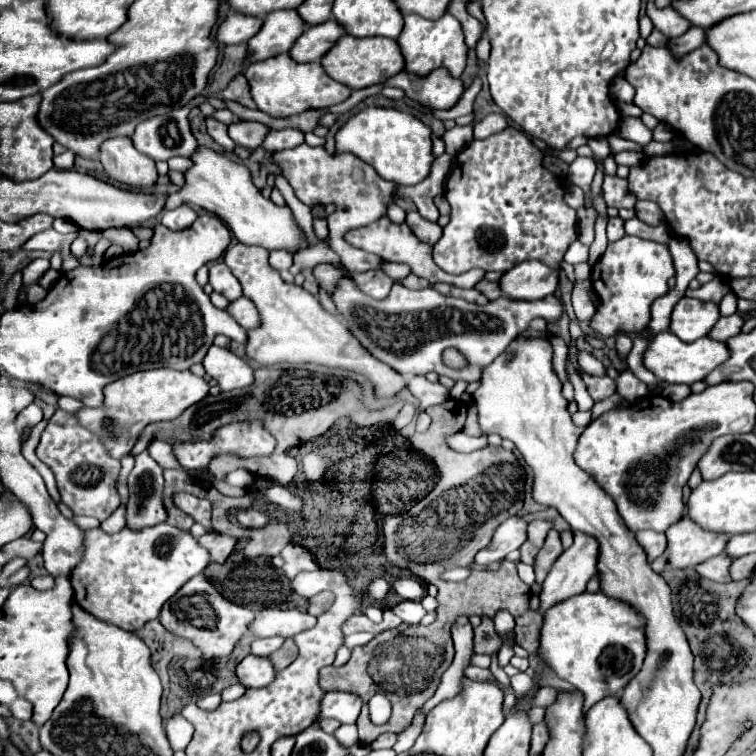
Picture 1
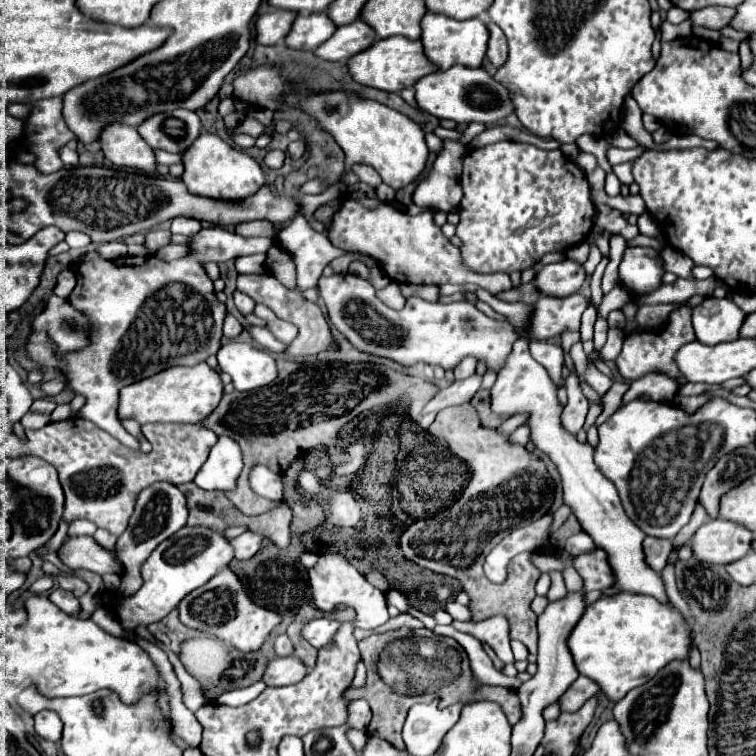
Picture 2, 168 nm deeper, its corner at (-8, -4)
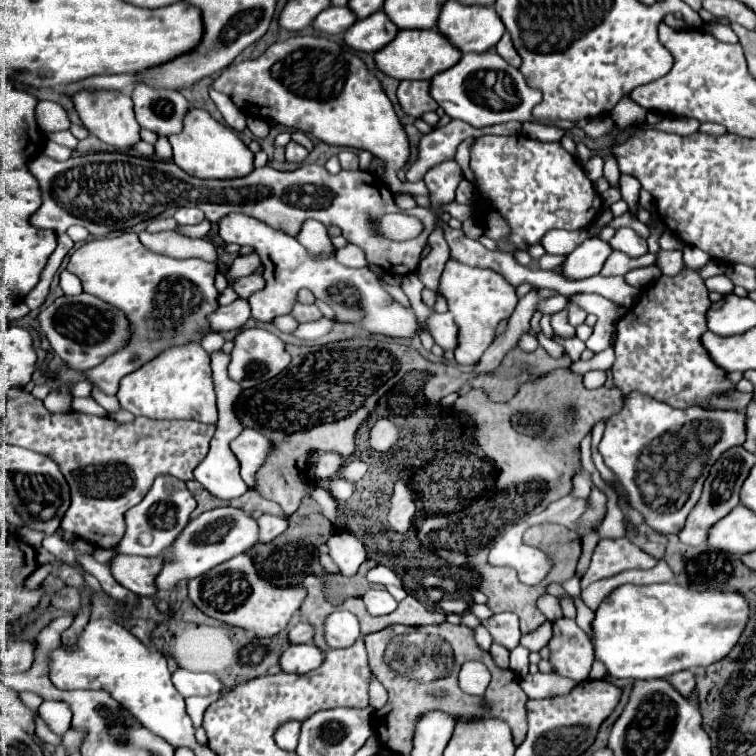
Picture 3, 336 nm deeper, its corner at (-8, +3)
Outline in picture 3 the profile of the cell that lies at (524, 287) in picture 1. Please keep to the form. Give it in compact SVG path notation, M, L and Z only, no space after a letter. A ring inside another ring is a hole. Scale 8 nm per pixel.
M589 238L565 256L559 272L569 280L583 280L601 272L603 262L611 254L611 246L599 238Z

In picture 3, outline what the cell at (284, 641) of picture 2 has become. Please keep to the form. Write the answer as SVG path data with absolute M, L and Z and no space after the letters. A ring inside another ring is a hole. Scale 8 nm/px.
M299 622L289 630L289 642L291 644L305 644L313 642L313 628L307 622Z

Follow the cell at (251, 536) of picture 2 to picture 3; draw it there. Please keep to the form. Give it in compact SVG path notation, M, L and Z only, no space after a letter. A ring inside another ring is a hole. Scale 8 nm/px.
M263 514L261 518L257 518L257 524L259 524L259 542L263 542L263 544L271 542L275 536L279 536L287 530L287 520L269 516L269 514Z

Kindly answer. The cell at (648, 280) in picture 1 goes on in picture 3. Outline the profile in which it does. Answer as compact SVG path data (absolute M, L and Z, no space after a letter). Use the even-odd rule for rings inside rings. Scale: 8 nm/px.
M619 228L609 244L615 250L621 250L621 252L625 252L631 258L639 258L639 256L649 252L647 250L647 242L641 236L637 236L631 228Z

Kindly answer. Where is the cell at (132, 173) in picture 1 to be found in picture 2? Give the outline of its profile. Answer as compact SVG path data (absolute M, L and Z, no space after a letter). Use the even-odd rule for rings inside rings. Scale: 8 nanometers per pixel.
M109 123L109 127L101 129L99 143L105 157L115 167L141 169L145 173L155 171L157 161L153 149L141 139L135 127L127 123Z

